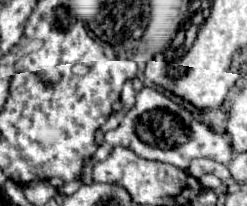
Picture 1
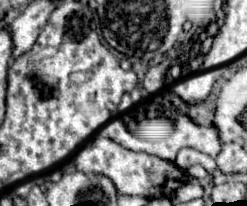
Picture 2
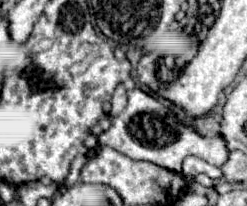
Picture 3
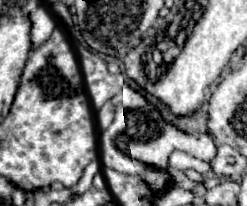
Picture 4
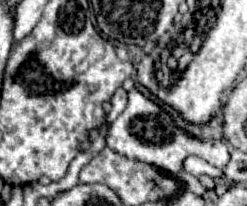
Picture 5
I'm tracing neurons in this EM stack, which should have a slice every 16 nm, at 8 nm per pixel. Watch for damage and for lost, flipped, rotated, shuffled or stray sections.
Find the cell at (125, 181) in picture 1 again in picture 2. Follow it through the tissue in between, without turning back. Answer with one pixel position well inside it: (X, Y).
(133, 174)

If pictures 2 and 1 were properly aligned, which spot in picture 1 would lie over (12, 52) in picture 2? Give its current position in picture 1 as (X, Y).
(0, 46)

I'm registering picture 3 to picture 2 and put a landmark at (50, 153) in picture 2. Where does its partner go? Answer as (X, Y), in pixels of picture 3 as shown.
(42, 140)

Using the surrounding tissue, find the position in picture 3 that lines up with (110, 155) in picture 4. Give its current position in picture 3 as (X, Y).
(122, 140)

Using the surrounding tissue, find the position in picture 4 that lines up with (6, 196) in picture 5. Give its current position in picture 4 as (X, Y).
(18, 202)

